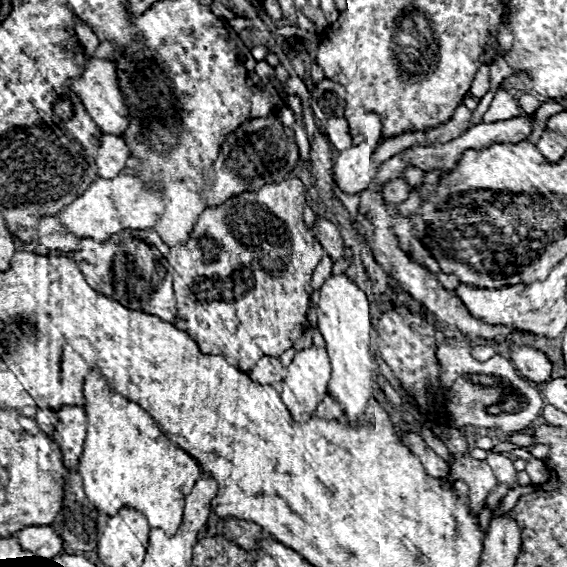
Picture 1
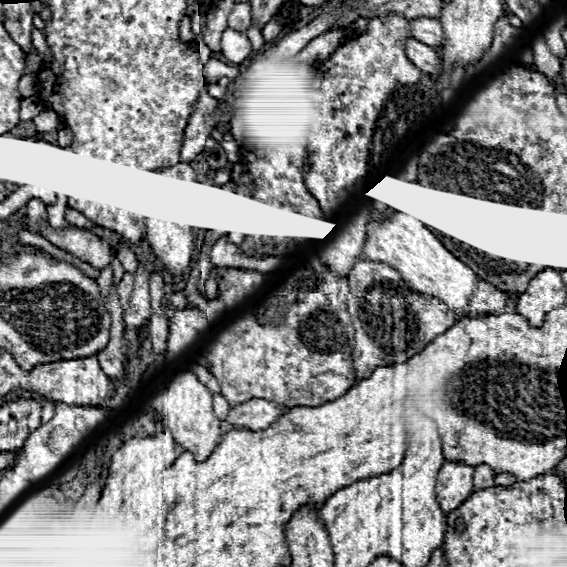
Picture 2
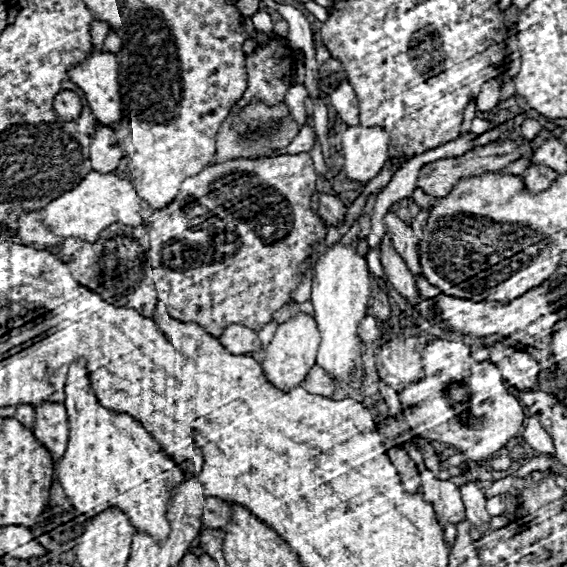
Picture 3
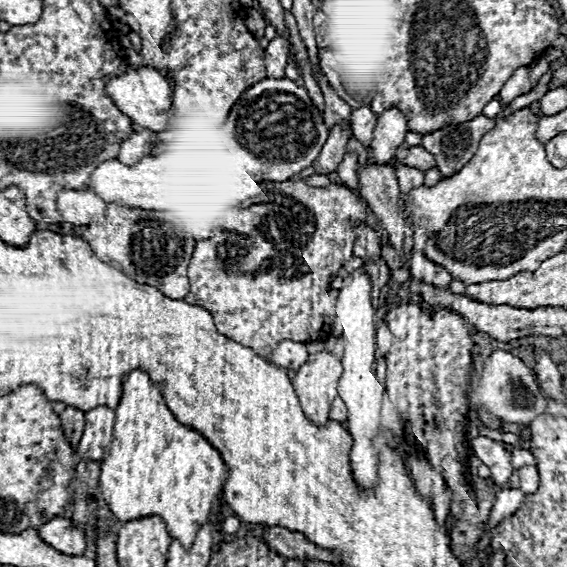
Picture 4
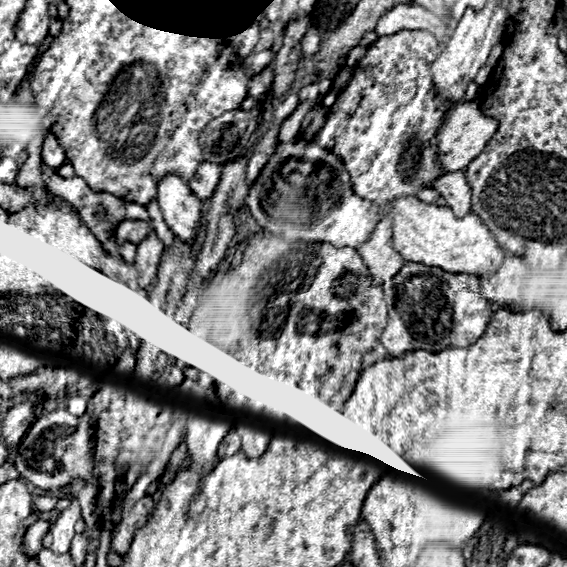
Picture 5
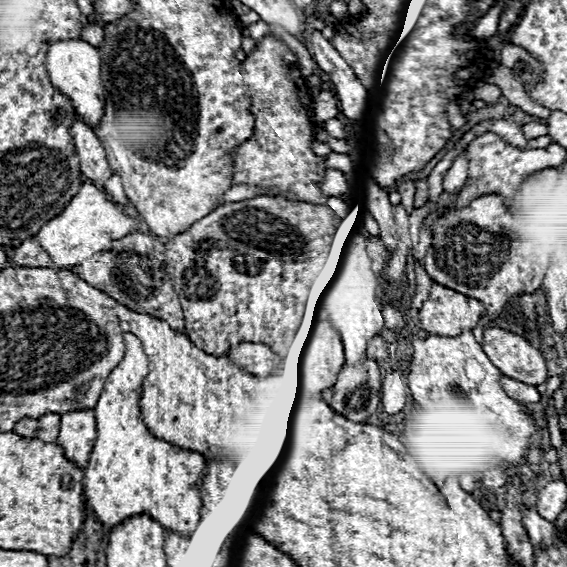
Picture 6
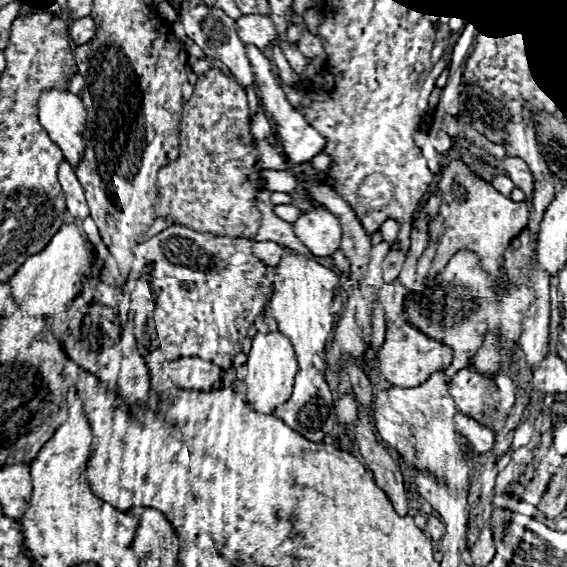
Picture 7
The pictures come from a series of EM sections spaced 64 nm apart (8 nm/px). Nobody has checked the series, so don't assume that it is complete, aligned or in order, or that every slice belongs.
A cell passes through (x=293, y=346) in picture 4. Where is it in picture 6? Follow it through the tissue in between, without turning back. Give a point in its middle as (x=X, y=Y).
(x=260, y=360)

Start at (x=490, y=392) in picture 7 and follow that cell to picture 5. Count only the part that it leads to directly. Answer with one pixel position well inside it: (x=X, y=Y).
(x=18, y=420)

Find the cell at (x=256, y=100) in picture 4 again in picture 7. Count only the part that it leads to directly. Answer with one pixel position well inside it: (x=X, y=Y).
(x=56, y=277)

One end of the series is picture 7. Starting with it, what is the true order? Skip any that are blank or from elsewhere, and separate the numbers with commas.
7, 6, 2, 3, 1, 5, 4

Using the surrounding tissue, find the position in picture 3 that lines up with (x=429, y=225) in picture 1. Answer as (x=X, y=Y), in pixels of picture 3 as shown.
(x=422, y=244)

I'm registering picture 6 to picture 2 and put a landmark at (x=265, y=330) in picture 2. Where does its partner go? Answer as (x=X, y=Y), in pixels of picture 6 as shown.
(x=256, y=284)

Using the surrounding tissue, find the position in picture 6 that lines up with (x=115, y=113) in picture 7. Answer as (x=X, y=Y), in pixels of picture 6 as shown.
(x=155, y=95)

